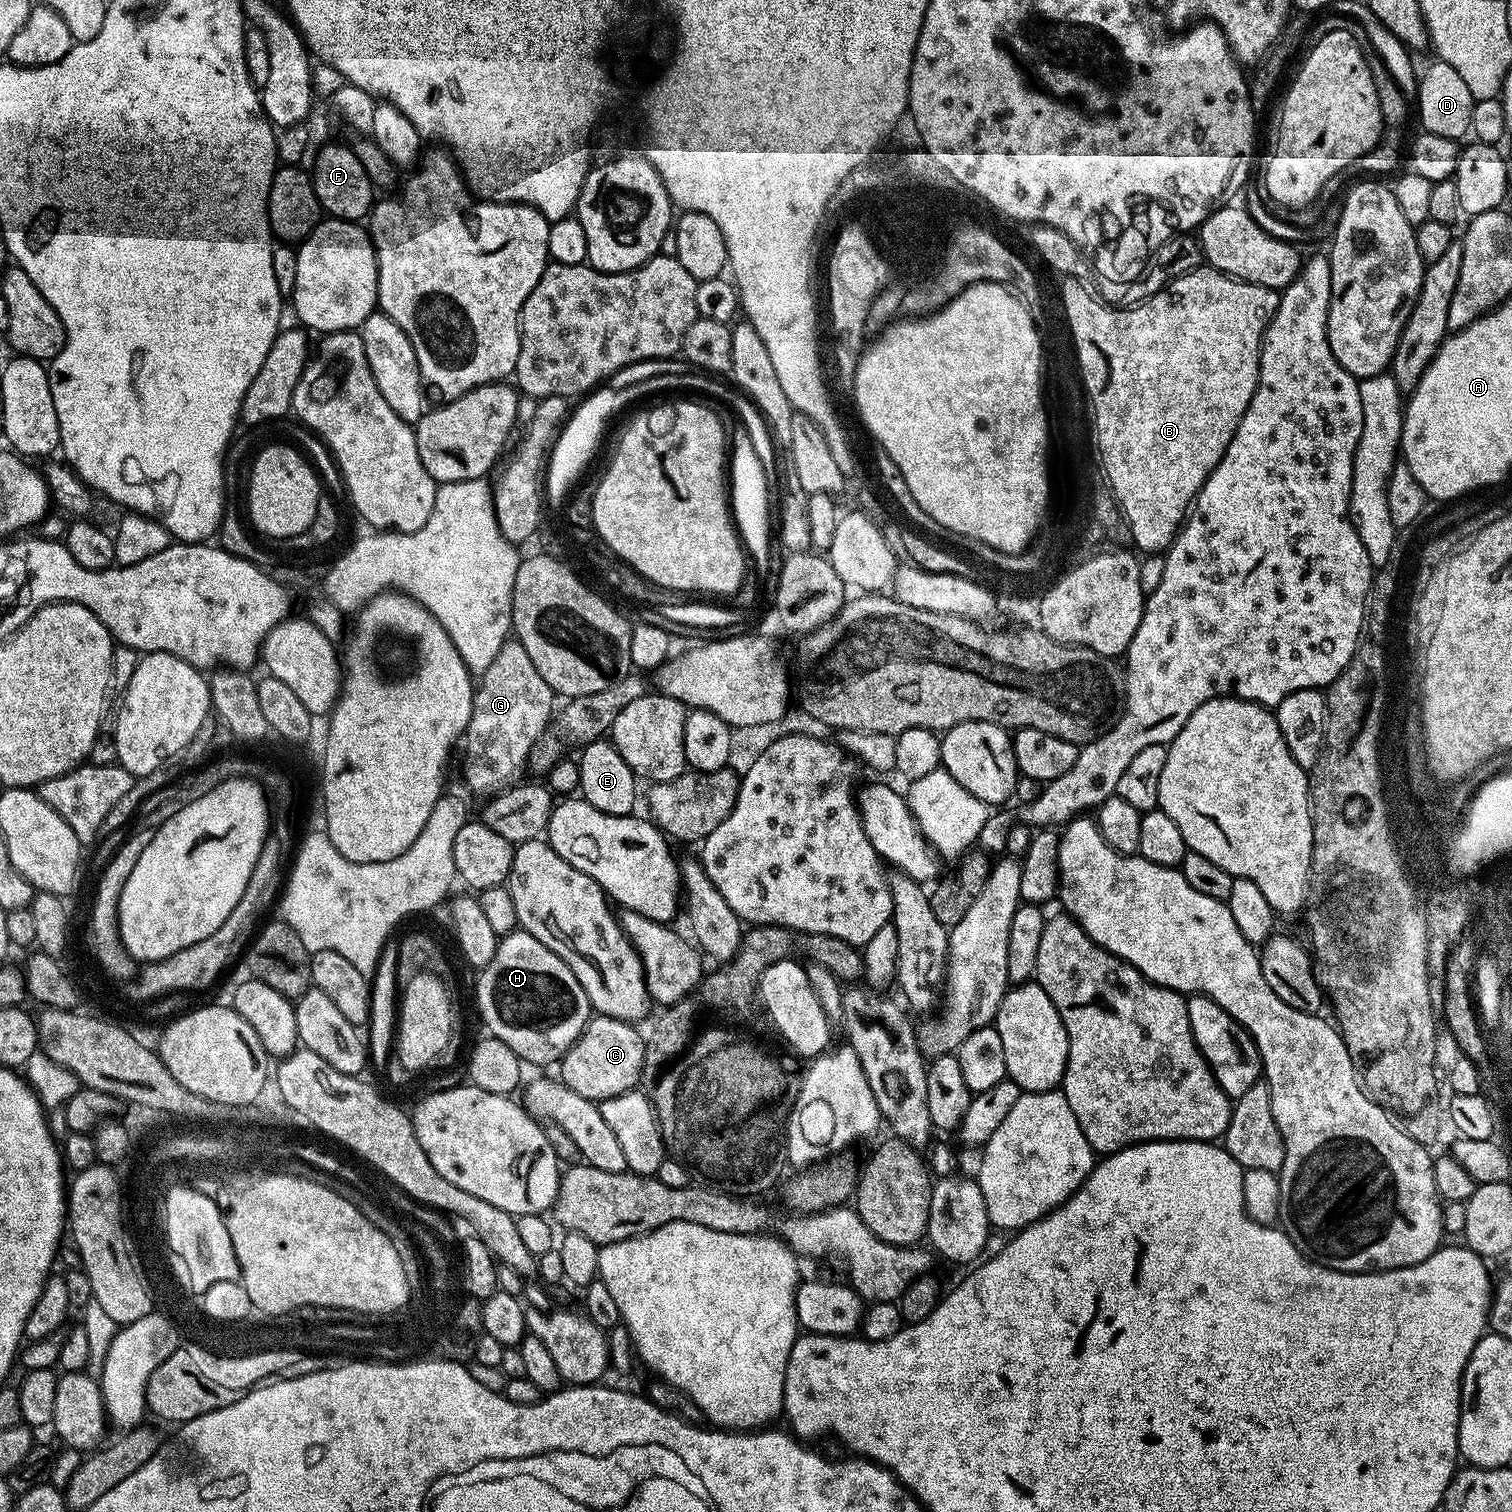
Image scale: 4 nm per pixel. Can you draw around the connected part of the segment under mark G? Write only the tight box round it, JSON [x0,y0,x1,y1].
[462,638,554,794]

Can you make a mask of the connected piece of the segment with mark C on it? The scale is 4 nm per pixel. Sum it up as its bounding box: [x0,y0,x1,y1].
[558,1015,645,1101]

